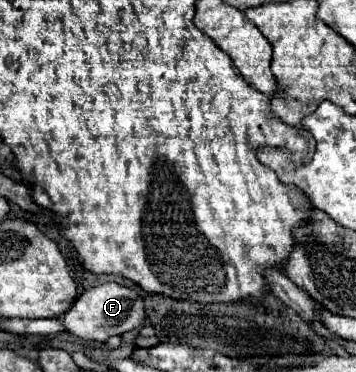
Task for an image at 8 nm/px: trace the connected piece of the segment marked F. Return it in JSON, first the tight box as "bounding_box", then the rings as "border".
{"bounding_box":[62,283,144,343],"border":[[[106,283],[84,291],[62,317],[62,325],[68,333],[84,341],[98,341],[98,343],[104,343],[112,335],[122,335],[126,331],[132,331],[140,327],[142,321],[144,321],[142,297],[138,297],[134,289],[128,289],[118,283]]]}

